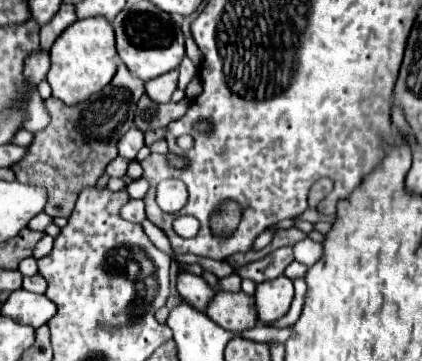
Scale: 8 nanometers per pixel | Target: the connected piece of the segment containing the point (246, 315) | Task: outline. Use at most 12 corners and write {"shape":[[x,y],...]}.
{"shape":[[216,292],[206,314],[236,334],[256,326],[254,298]]}

